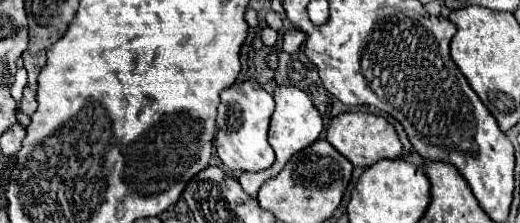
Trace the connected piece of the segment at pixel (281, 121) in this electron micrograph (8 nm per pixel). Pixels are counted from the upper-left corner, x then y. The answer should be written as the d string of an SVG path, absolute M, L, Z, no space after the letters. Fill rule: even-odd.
M280 85L274 91L274 101L276 101L276 111L274 111L272 121L270 121L268 141L276 149L276 163L270 169L264 171L243 172L238 178L244 191L251 197L256 197L261 185L267 179L275 177L290 161L292 155L296 155L304 147L310 147L314 141L318 141L320 135L322 135L322 129L324 129L324 123L322 123L322 117L318 113L318 109L314 107L314 103L310 101L310 97L304 91L300 91L292 85Z

